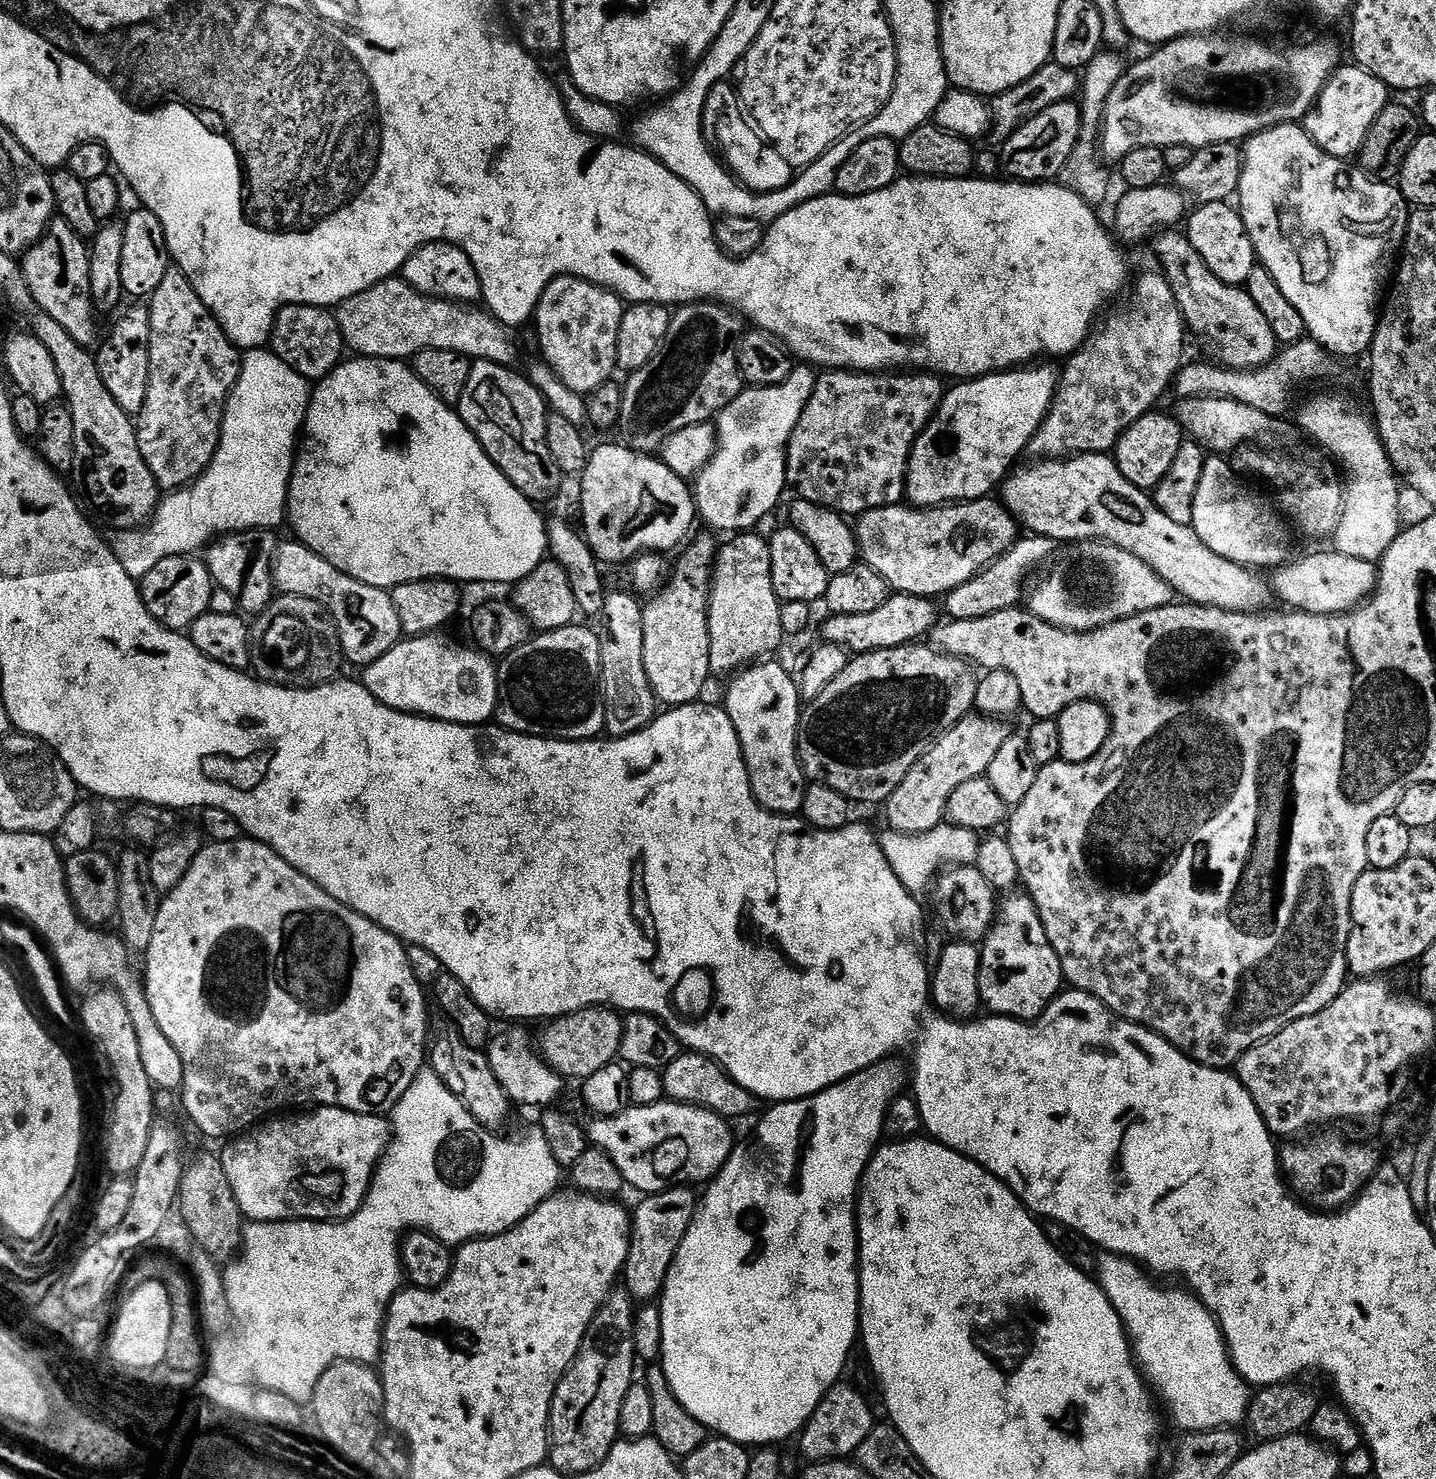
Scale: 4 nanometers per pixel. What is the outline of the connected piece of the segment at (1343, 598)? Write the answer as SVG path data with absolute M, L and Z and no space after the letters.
M1333 550L1316 552L1313 556L1298 560L1275 569L1270 576L1273 593L1279 599L1281 596L1289 609L1315 616L1341 616L1344 612L1359 608L1376 592L1378 568L1375 563L1350 558Z

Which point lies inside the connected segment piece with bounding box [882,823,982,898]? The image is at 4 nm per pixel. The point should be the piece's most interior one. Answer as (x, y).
(919, 858)

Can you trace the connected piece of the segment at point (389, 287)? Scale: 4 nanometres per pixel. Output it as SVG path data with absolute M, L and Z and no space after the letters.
M393 278L391 280L384 280L380 284L374 285L370 290L366 290L362 294L358 294L354 298L344 301L338 308L338 319L340 321L340 329L344 335L344 343L349 349L352 348L357 357L371 358L374 360L403 360L407 361L409 358L417 356L422 350L430 350L431 348L437 348L438 350L446 350L447 352L458 352L462 356L471 358L473 361L489 360L495 364L502 364L505 366L511 365L512 359L516 356L516 348L512 345L512 340L509 329L505 325L501 324L491 312L487 310L481 310L479 312L476 306L465 306L460 302L453 302L450 300L438 300L435 296L423 296L418 290L414 290L407 284L402 278Z

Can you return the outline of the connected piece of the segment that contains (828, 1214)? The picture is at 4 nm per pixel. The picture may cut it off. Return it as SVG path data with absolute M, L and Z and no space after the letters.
M889 1058L880 1061L879 1064L870 1066L866 1070L862 1070L858 1074L854 1074L845 1080L839 1080L834 1086L830 1086L826 1090L822 1090L816 1096L808 1096L804 1100L786 1100L776 1102L771 1105L772 1108L764 1117L761 1118L755 1127L755 1134L763 1134L766 1136L760 1142L768 1142L772 1146L764 1148L764 1150L756 1150L751 1152L747 1146L733 1147L728 1163L721 1168L720 1173L707 1185L708 1193L702 1196L696 1209L696 1218L690 1222L690 1226L686 1230L686 1238L682 1238L682 1246L678 1246L678 1254L672 1263L672 1269L666 1274L664 1279L664 1291L658 1297L658 1307L661 1314L661 1350L662 1367L666 1378L670 1382L670 1390L674 1390L674 1394L678 1398L678 1402L682 1402L682 1406L686 1406L686 1410L694 1418L698 1418L698 1422L702 1422L709 1433L715 1434L717 1437L732 1440L736 1444L745 1446L780 1446L783 1440L788 1440L803 1432L812 1415L818 1410L818 1406L822 1402L822 1398L826 1398L826 1394L837 1384L841 1383L844 1367L848 1364L848 1355L852 1352L852 1347L857 1347L858 1337L860 1336L860 1265L858 1263L858 1193L860 1190L860 1181L864 1179L864 1171L867 1170L869 1162L872 1160L872 1153L876 1151L881 1143L880 1136L885 1135L884 1119L888 1113L888 1108L897 1096L901 1095L906 1088L906 1068L896 1061L896 1058Z

